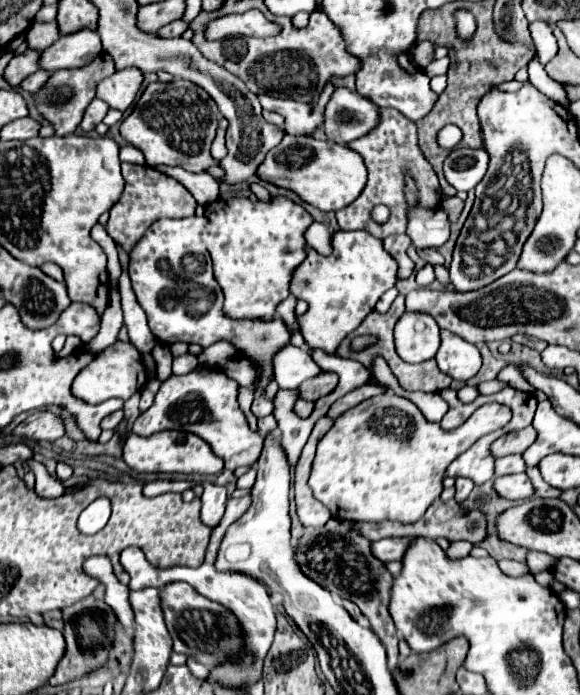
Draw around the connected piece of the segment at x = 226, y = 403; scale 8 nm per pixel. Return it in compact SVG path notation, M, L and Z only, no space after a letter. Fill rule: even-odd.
M196 366L192 372L184 376L172 374L162 382L152 408L148 408L134 422L134 432L140 436L150 436L162 430L186 430L204 438L212 450L224 458L228 470L236 470L238 466L252 466L260 458L262 452L262 436L250 430L248 420L238 404L238 382L228 378L224 372L212 372L218 368ZM184 404L194 404L192 410L184 410Z

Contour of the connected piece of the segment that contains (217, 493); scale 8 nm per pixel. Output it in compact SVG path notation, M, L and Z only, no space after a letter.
M206 484L204 486L204 494L200 496L202 500L202 508L200 508L200 518L208 528L214 528L214 524L218 524L224 516L226 510L226 488L224 486L216 486L216 484Z

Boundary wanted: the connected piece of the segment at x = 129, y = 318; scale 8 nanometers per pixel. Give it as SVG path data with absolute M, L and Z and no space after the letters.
M122 270L119 279L119 291L122 294L122 310L124 310L124 324L128 328L128 336L132 340L132 344L140 350L140 352L152 352L156 338L152 336L148 324L146 324L146 316L144 310L140 308L140 304L136 302L136 296L130 288L130 278L128 271Z

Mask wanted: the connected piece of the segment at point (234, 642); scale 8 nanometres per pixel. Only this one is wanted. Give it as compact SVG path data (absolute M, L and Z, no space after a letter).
M172 582L162 590L162 610L166 626L174 640L174 650L192 656L196 662L216 668L224 664L240 664L246 660L244 654L244 632L230 608L212 602L198 594L186 582Z

